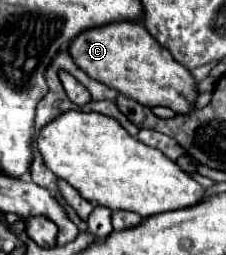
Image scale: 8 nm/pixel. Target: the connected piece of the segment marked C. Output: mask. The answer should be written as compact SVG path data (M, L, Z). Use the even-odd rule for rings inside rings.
M115 21L85 29L71 41L69 53L75 65L91 79L139 101L141 105L165 105L175 113L189 113L193 109L193 101L197 97L195 79L183 65L177 65L173 55L163 49L139 21Z

